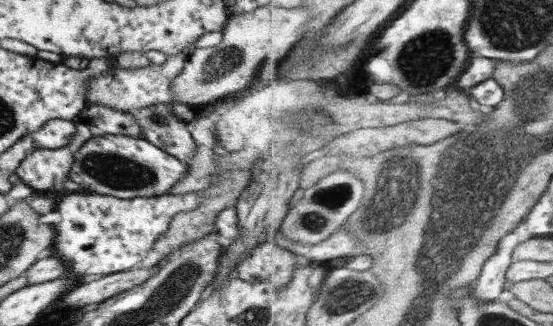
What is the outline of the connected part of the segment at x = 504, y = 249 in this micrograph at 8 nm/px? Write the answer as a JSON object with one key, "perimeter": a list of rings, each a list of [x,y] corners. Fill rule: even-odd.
{"perimeter":[[[518,231],[504,238],[504,243],[499,250],[487,261],[483,273],[479,278],[479,284],[475,287],[474,295],[483,301],[496,301],[506,289],[506,273],[512,265],[515,249],[522,243]]]}

